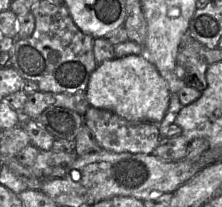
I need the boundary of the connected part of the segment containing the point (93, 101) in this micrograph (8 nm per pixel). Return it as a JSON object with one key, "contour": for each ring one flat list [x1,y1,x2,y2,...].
{"contour":[[142,55,103,61,91,73,85,94,90,106,111,111,131,122,159,124,169,107,168,84,157,68]]}

